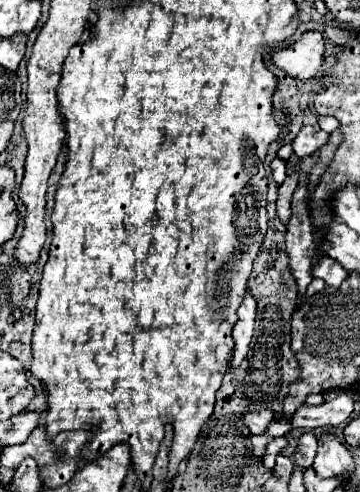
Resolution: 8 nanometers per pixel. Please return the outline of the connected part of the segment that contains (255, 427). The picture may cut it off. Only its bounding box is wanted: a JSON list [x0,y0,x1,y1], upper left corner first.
[242,409,274,435]

